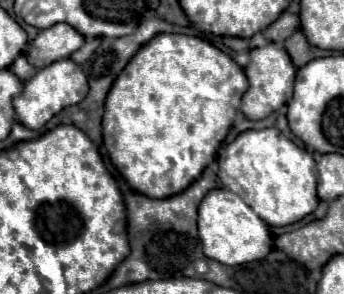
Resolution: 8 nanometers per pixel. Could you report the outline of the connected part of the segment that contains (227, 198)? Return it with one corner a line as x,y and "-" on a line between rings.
222,188
210,190
202,198
198,206
198,234
200,234
204,254
228,266
262,260
262,256
266,256
274,246
268,224
260,220
258,214
248,204
244,204
240,196
236,196
230,190
222,190

